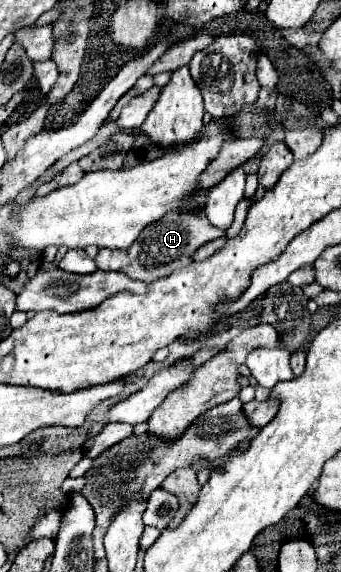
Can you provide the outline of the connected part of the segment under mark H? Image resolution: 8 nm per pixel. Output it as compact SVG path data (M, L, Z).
M169 212L165 218L161 218L155 224L149 224L141 236L131 244L131 248L127 248L125 252L121 250L109 250L109 248L101 248L99 254L95 256L95 264L99 270L111 270L111 272L125 272L129 274L129 278L137 278L137 280L145 280L145 282L153 282L157 278L169 276L173 270L183 268L185 264L191 264L193 258L191 254L215 240L221 238L225 234L225 230L213 228L209 224L209 220L205 220L205 212L193 214L181 214L181 212Z

